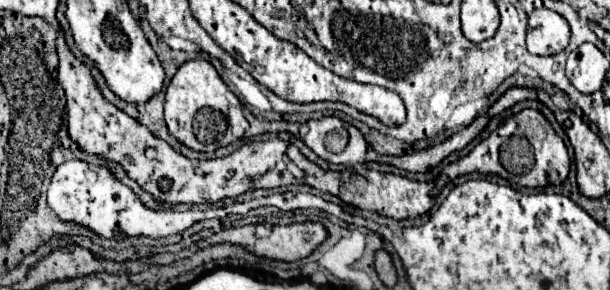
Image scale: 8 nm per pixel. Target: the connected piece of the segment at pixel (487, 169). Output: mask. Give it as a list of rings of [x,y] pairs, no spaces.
[[[496,133],[480,141],[466,157],[450,165],[450,179],[466,175],[466,173],[496,173],[504,179],[510,179],[510,173],[500,165],[500,159],[498,159],[500,145],[502,141]]]

